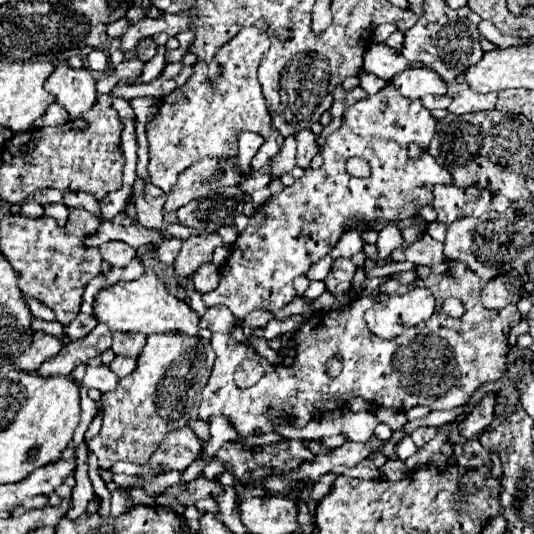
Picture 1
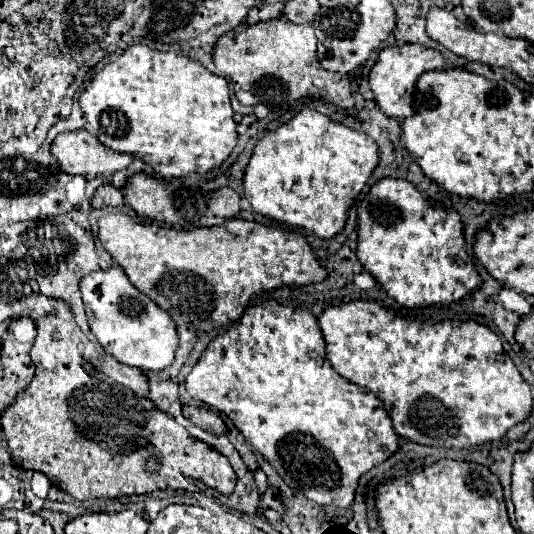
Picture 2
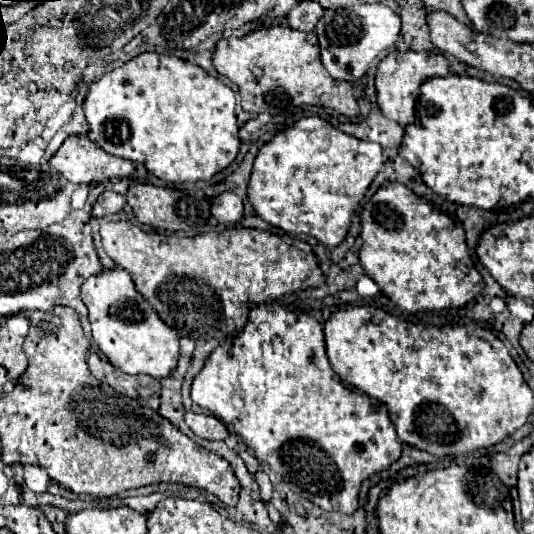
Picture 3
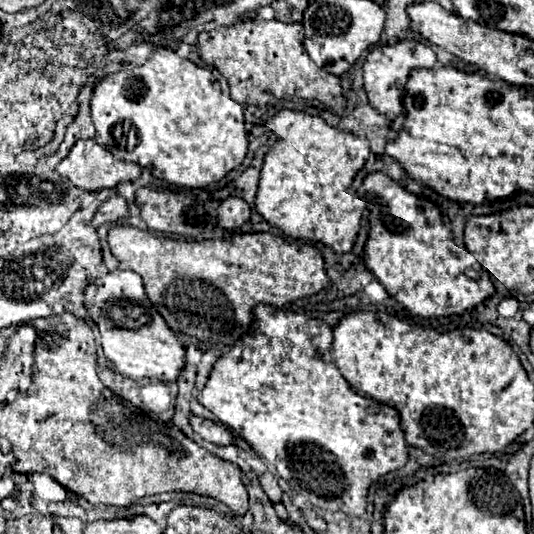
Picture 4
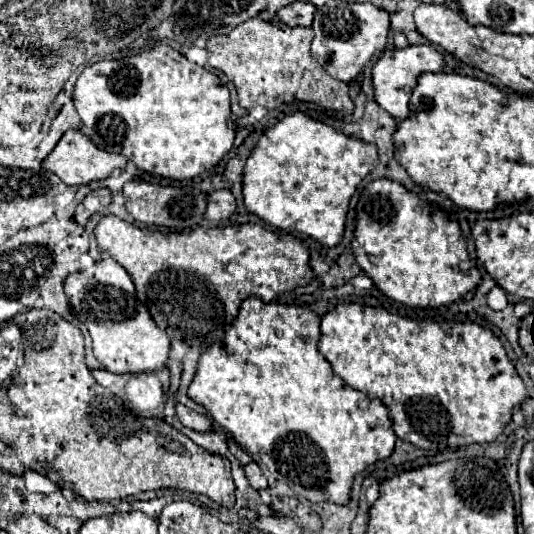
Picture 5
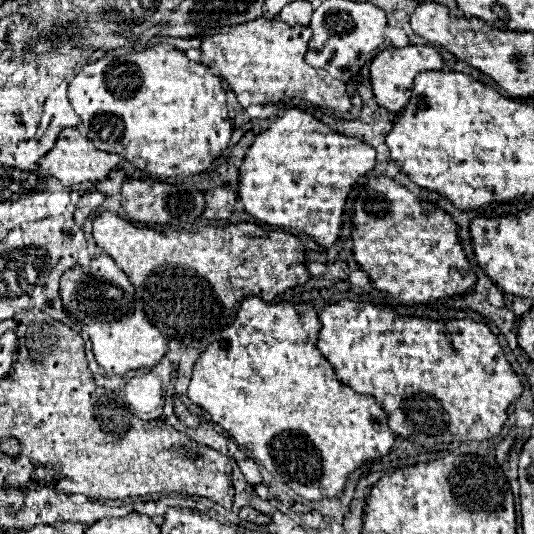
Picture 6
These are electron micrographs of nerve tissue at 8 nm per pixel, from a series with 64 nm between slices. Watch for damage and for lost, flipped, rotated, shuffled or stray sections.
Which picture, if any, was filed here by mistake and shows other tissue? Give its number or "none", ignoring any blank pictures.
1

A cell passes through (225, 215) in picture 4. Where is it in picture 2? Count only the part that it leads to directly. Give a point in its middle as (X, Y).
(226, 203)

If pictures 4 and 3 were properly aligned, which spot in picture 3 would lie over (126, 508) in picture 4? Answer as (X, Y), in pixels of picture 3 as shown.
(115, 502)

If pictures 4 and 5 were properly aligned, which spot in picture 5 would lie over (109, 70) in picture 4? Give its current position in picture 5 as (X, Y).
(98, 64)

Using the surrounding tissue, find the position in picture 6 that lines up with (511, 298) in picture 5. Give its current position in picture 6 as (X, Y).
(511, 298)

